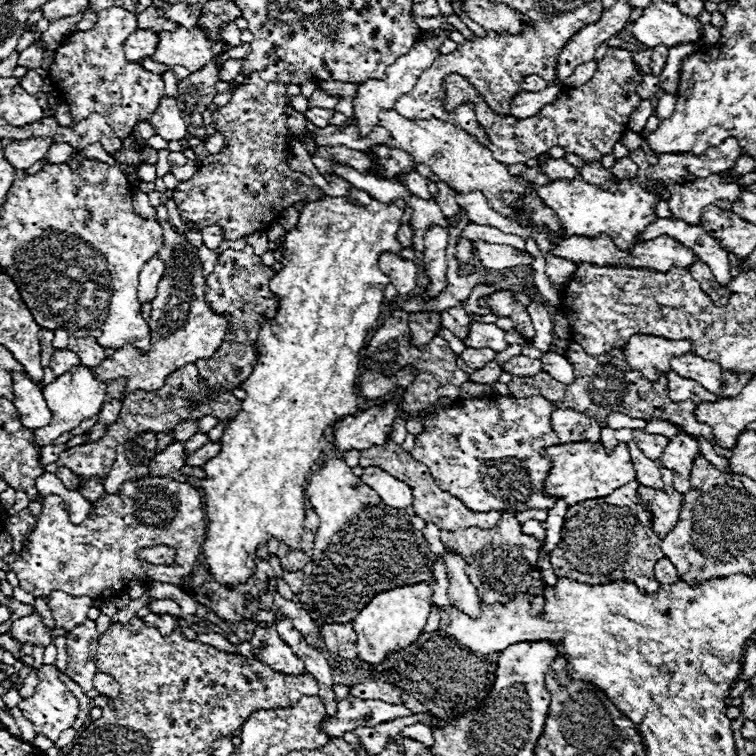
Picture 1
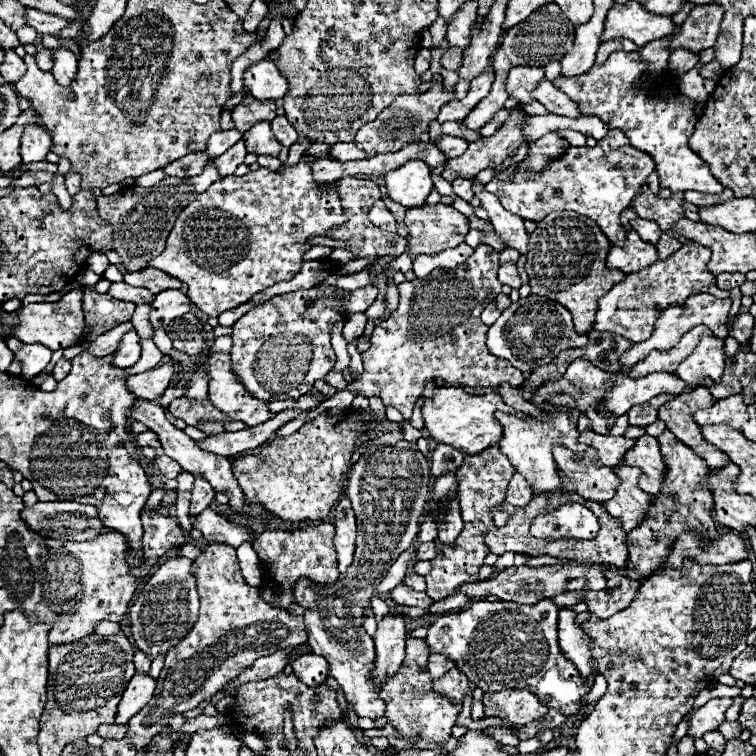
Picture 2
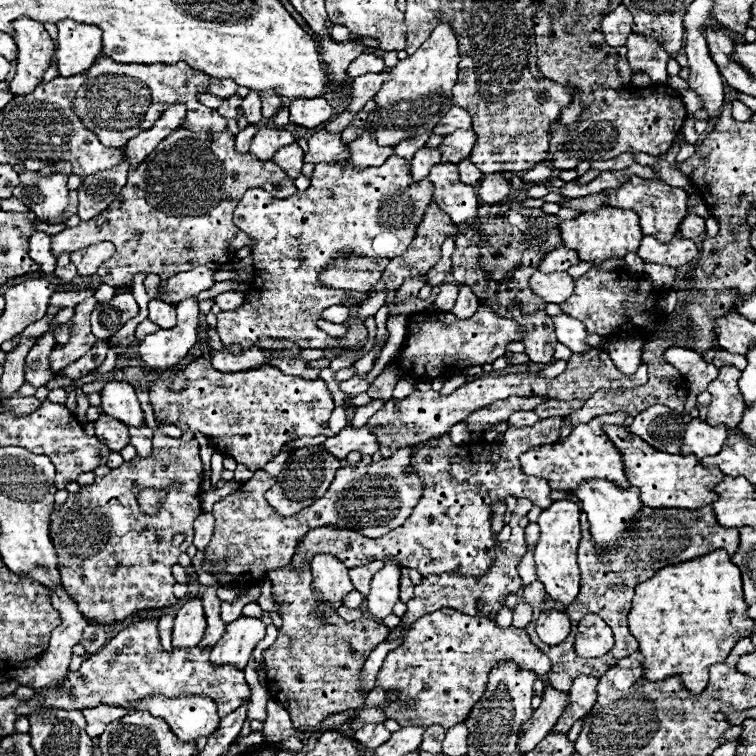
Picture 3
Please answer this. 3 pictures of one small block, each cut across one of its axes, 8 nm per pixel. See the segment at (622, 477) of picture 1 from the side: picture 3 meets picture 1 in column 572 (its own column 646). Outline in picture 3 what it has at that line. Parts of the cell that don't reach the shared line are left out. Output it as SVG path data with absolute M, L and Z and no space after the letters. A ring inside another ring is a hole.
M604 424L606 436L612 440L612 444L620 450L624 460L624 472L628 476L628 482L640 490L640 500L652 508L700 508L706 504L712 504L718 500L716 492L710 488L716 486L724 474L714 466L712 470L704 468L696 456L680 456L680 454L668 454L658 452L632 432L628 432L624 426L616 424Z

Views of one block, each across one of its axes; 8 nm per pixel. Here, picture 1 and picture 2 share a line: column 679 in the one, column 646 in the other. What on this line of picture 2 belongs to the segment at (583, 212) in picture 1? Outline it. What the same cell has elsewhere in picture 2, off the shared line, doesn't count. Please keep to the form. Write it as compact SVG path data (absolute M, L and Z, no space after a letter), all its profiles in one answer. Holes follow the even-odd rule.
M612 128L606 138L598 140L594 148L570 146L560 160L552 162L540 174L520 172L512 182L492 178L492 182L486 184L486 190L496 194L506 210L522 216L524 220L540 222L550 212L562 210L572 210L582 216L588 216L598 222L598 226L614 246L624 246L626 230L620 222L620 214L630 208L632 200L652 172L654 160L648 154L632 148L624 132Z

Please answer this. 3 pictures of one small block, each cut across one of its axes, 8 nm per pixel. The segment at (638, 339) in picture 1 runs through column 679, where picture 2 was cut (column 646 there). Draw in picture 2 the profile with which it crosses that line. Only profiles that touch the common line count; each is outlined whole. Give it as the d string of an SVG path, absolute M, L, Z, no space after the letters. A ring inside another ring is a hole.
M700 294L700 296L692 296L686 306L672 306L672 308L666 308L658 320L656 320L654 334L650 336L650 340L644 340L640 344L632 344L622 356L620 356L620 370L614 372L612 376L628 376L632 366L636 362L640 362L644 356L648 356L648 352L652 350L670 350L678 344L680 336L684 336L684 332L688 332L688 328L694 328L696 324L704 324L708 328L712 328L712 332L716 334L716 338L726 338L728 336L728 330L726 330L726 322L728 322L728 315L731 309L730 298L714 298L710 294Z

